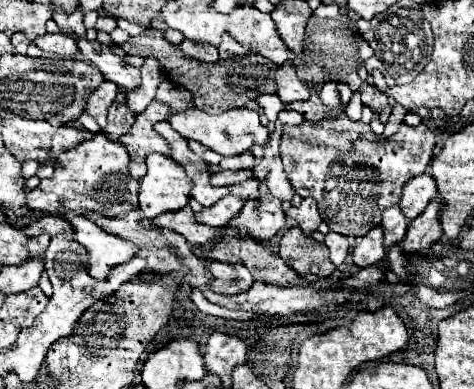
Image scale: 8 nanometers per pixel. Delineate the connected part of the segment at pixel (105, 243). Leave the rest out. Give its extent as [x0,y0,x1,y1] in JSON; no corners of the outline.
[55,212,137,278]

